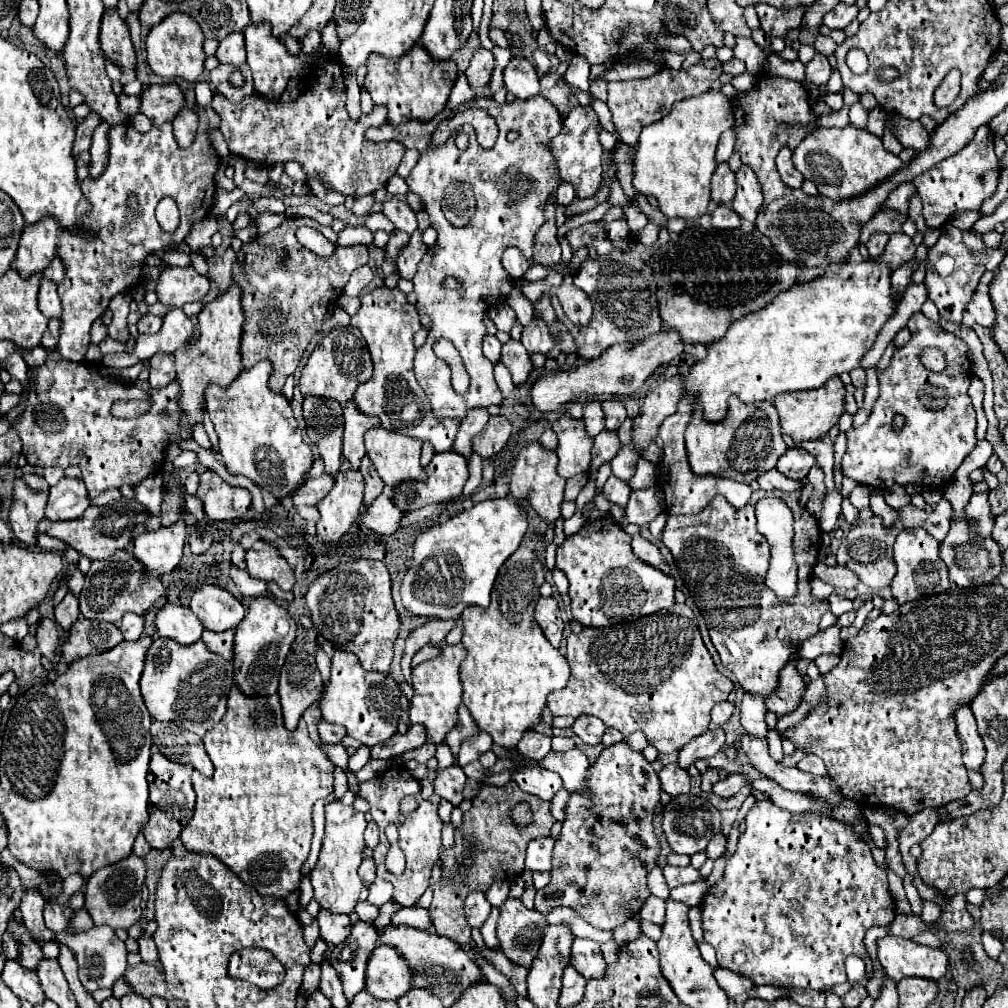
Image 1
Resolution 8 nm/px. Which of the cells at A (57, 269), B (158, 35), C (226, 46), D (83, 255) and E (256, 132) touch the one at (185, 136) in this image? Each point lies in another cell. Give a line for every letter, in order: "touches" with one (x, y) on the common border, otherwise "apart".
A: apart
B: apart
C: apart
D: touches (194, 135)
E: apart

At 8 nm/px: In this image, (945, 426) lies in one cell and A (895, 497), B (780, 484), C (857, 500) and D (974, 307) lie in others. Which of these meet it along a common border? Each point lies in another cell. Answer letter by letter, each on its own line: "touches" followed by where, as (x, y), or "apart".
A: touches (893, 486)
B: apart
C: touches (865, 485)
D: apart

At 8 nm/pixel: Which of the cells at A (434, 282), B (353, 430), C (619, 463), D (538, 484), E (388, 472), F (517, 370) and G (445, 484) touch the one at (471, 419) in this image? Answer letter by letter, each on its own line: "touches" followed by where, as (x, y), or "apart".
A: touches (472, 409)
B: apart
C: apart
D: apart
E: apart
F: apart
G: touches (460, 453)

